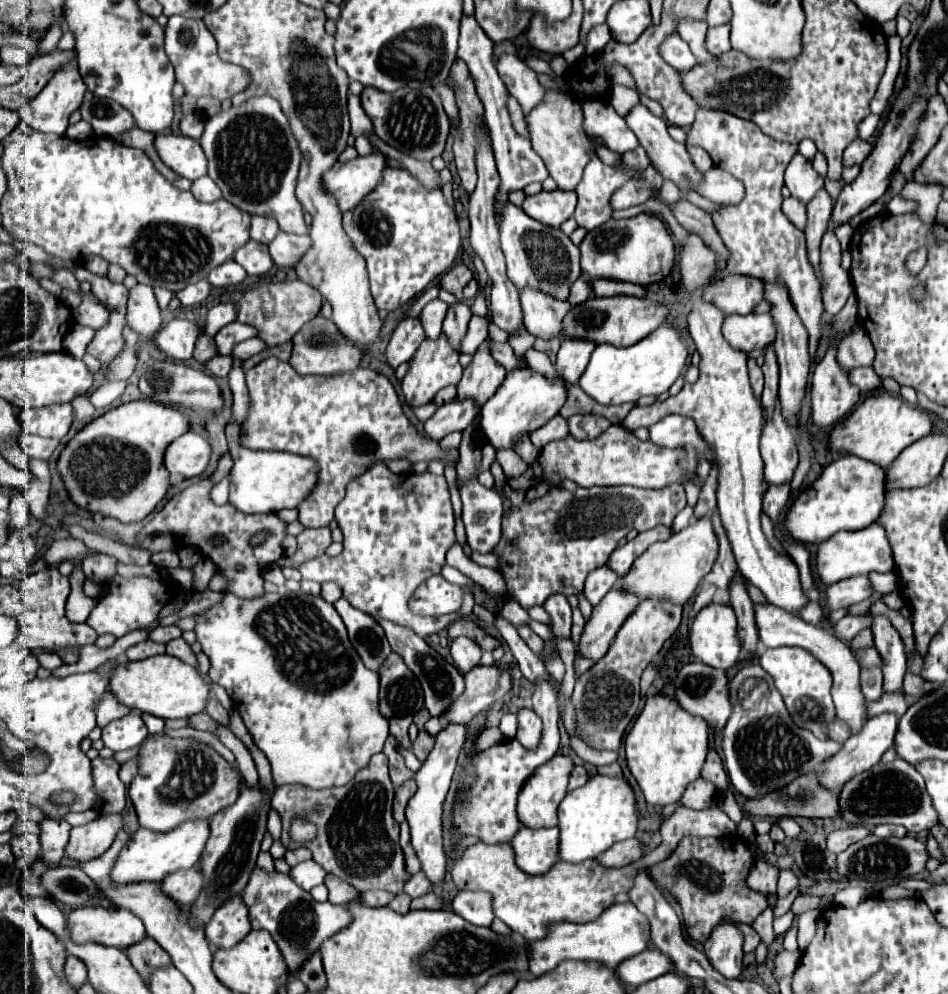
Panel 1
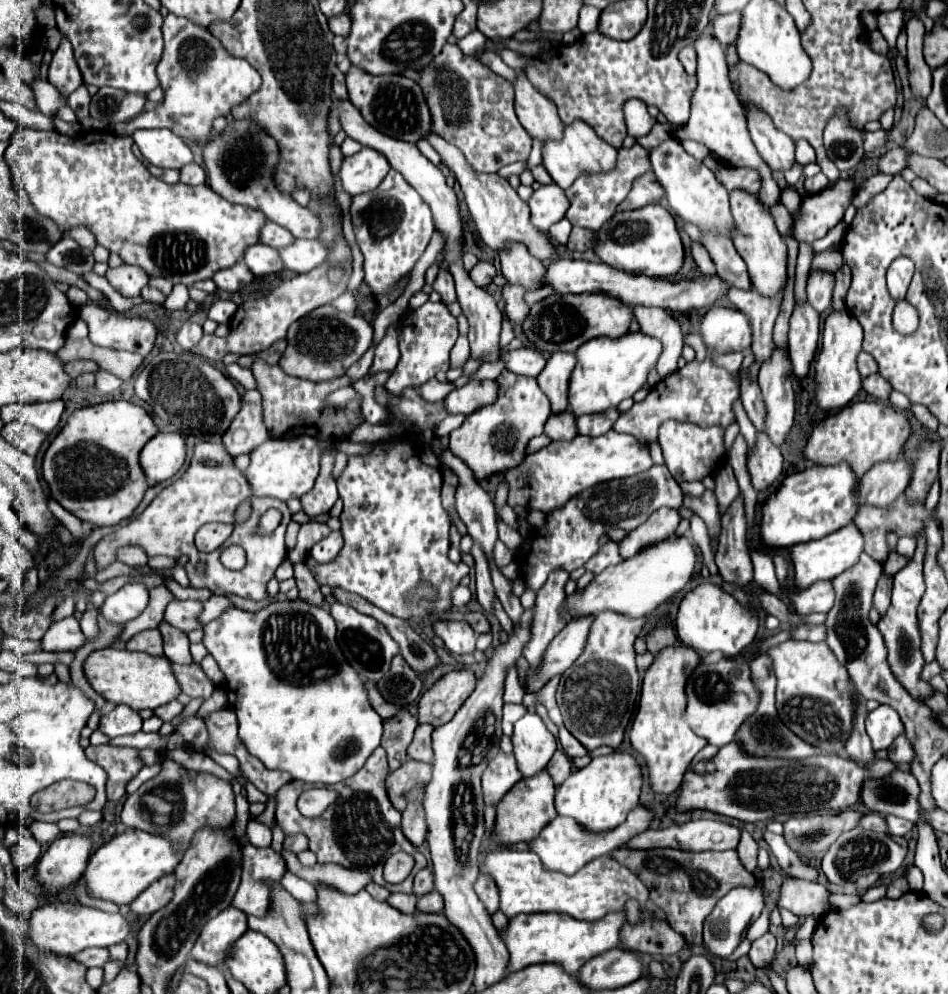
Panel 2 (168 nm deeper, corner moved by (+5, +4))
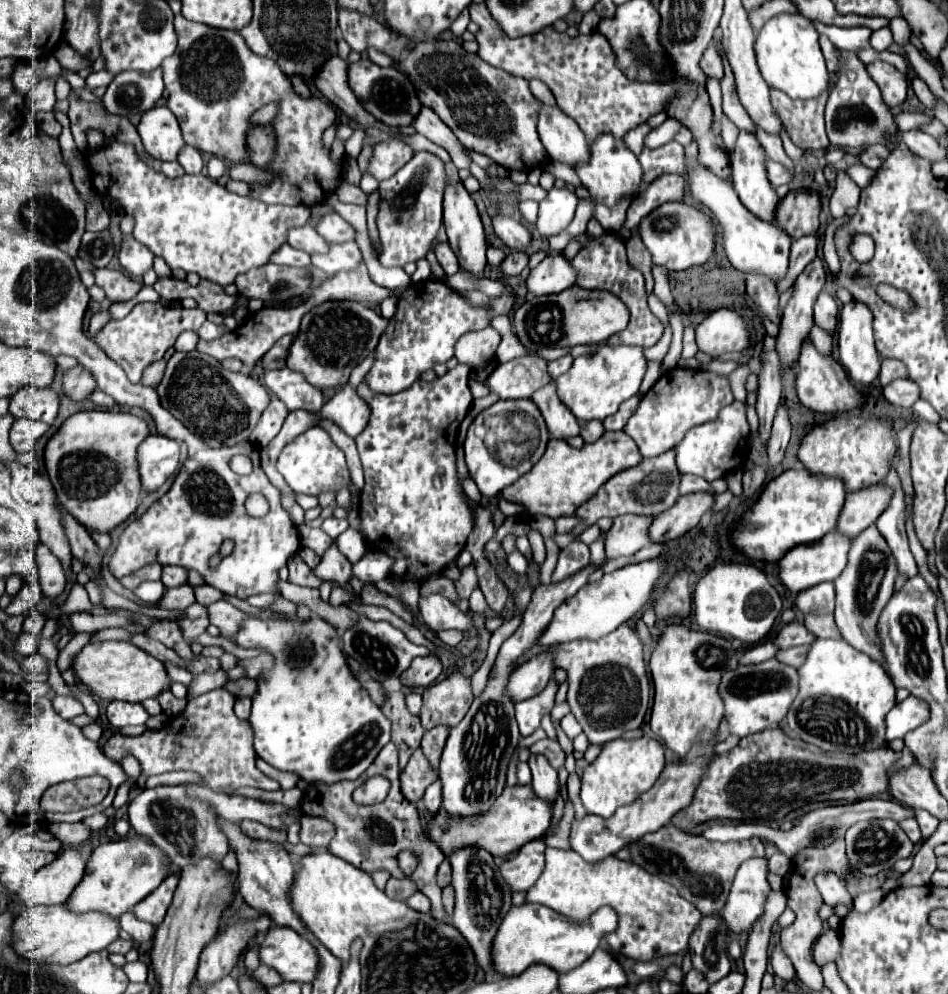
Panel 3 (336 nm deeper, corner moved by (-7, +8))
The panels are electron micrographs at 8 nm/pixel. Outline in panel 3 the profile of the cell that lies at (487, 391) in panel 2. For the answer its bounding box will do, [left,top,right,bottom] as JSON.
[487,355,551,399]

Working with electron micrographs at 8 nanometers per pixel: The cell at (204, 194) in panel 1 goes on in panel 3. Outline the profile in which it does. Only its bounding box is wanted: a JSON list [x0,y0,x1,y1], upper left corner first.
[177,145,205,175]

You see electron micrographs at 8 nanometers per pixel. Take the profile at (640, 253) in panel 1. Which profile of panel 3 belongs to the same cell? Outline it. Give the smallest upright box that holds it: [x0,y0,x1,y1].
[637,201,715,271]

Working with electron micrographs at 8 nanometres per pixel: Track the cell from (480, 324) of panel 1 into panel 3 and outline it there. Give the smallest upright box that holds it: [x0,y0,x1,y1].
[355,363,473,583]

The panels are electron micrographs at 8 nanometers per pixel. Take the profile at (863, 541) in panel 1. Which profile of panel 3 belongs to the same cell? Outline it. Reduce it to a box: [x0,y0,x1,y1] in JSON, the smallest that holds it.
[779,531,851,593]

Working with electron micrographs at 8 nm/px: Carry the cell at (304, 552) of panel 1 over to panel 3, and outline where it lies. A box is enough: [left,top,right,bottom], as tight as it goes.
[321,517,349,539]

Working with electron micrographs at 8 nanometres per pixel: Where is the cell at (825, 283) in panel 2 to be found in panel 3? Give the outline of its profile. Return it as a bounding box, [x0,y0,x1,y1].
[815,291,839,333]

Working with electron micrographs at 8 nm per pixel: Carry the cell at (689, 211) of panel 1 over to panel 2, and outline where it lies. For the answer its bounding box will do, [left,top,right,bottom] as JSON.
[703,233,751,289]

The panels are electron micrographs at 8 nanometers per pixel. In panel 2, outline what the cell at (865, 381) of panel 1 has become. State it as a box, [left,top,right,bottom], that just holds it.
[863,375,893,401]

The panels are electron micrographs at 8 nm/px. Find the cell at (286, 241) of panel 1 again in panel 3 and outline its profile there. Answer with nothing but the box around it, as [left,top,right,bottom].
[311,241,361,275]

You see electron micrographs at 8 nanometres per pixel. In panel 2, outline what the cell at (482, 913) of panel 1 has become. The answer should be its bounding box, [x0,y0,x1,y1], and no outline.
[475,875,499,913]

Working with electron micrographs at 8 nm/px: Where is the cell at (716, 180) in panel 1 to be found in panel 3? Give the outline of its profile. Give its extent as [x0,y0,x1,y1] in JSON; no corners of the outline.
[767,161,793,187]

